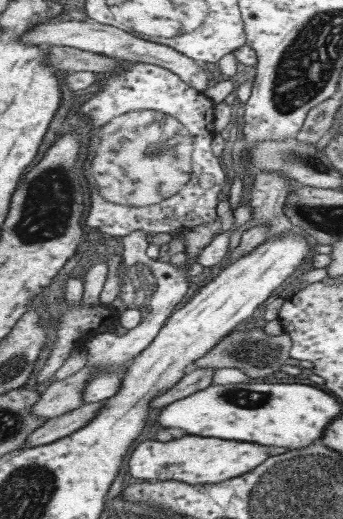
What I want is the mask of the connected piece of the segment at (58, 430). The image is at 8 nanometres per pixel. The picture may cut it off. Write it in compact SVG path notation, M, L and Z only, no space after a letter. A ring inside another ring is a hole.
M107 400L83 404L79 408L63 413L63 415L51 417L29 433L17 451L45 445L71 434L90 421L99 409L105 405L105 401Z

